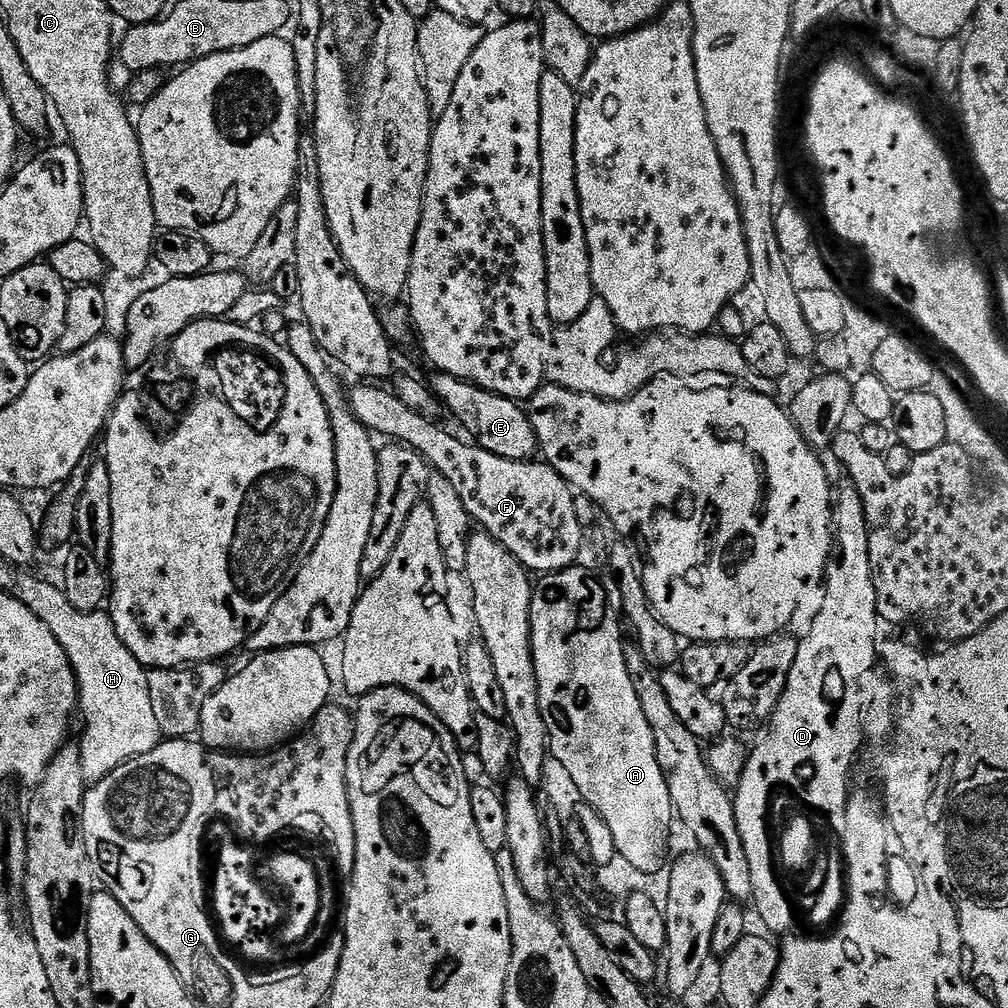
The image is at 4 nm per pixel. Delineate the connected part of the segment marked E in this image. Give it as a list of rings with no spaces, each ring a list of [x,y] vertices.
[[[435,371],[432,376],[428,380],[429,388],[439,397],[441,405],[453,412],[477,447],[512,461],[532,460],[539,453],[533,424],[529,421],[527,411],[517,401],[456,379],[445,372]]]

